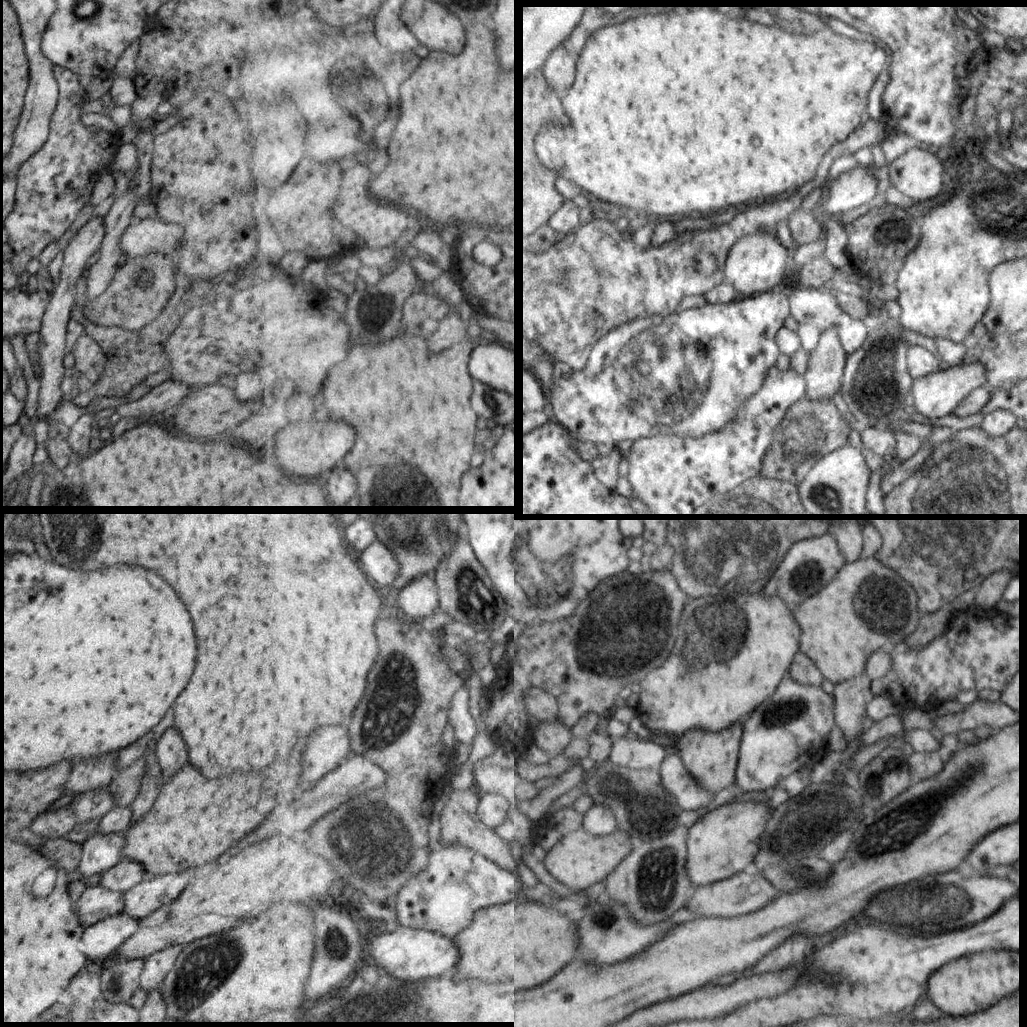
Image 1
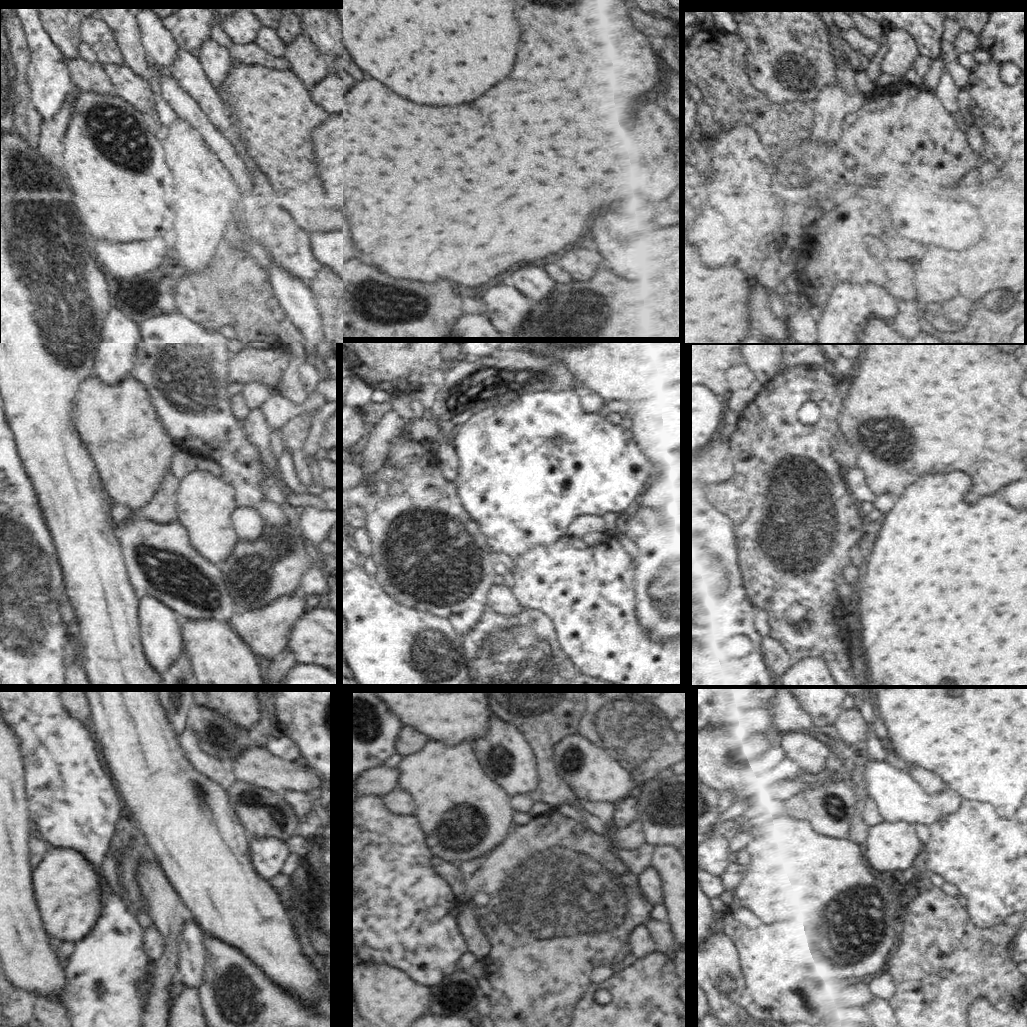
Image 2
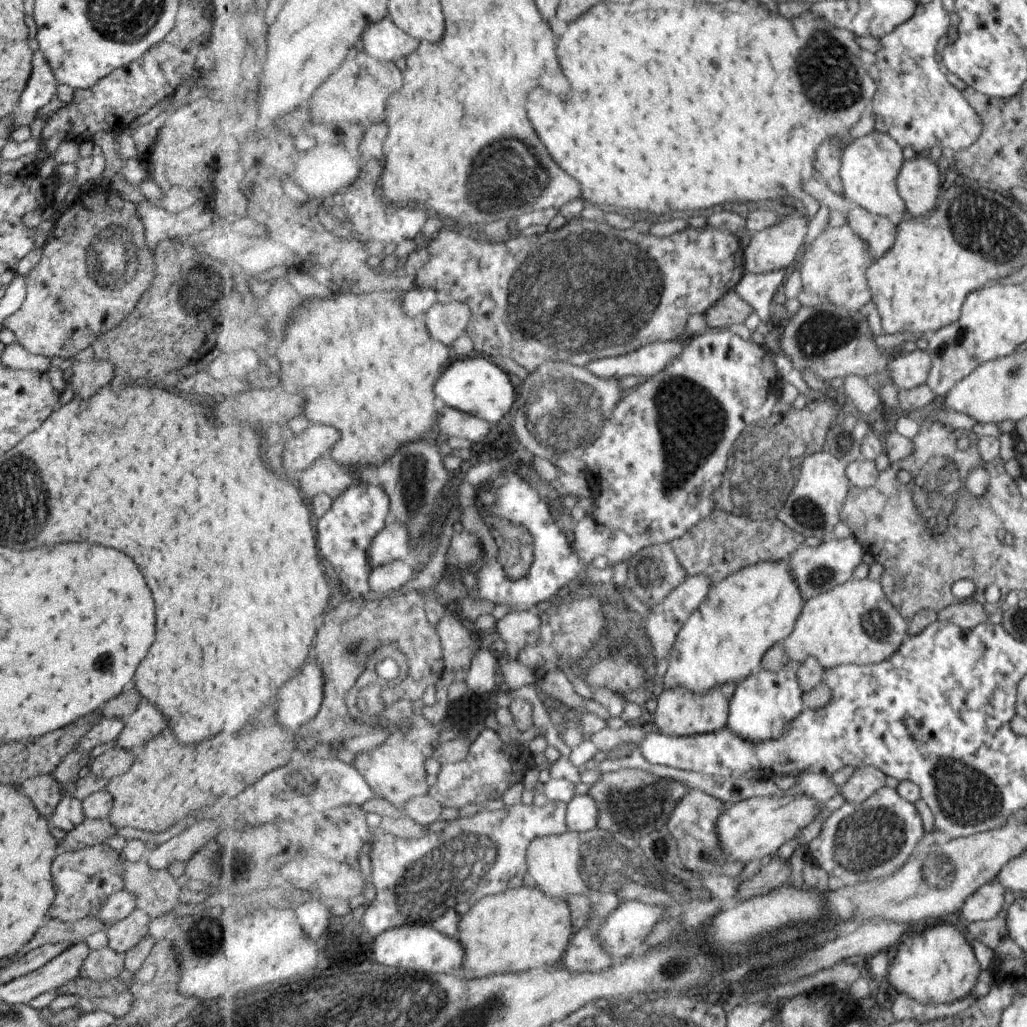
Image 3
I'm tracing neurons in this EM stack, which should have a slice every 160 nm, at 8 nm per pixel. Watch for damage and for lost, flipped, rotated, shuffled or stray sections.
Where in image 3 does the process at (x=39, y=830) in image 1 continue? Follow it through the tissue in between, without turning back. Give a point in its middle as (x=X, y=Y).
(x=45, y=792)

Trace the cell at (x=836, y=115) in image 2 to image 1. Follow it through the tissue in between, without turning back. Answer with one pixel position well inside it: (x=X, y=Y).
(x=150, y=236)

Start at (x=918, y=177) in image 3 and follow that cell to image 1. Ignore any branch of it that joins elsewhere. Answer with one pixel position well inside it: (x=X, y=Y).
(x=916, y=173)

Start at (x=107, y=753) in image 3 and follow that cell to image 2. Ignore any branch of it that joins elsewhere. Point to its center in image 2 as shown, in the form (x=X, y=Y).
(x=308, y=63)

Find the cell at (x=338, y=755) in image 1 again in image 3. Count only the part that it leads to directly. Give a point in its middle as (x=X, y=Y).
(x=300, y=701)

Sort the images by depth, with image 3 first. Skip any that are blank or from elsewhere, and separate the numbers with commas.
3, 2, 1

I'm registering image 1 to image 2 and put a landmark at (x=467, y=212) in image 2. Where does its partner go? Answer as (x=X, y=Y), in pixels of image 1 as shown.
(x=302, y=596)

